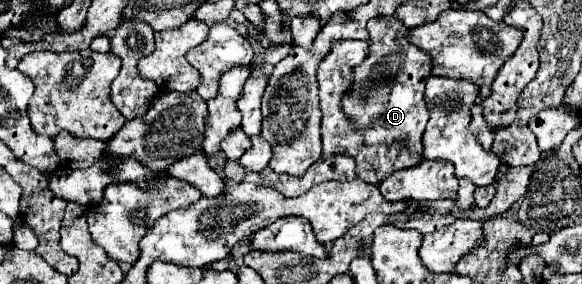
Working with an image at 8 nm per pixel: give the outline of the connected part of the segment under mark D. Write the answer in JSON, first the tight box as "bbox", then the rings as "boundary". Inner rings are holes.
{"bbox":[341,16,431,156],"boundary":[[[393,16],[371,18],[371,22],[367,22],[367,28],[369,28],[369,54],[359,66],[353,68],[353,84],[351,90],[347,90],[347,94],[343,94],[341,98],[341,110],[345,112],[353,130],[363,136],[365,146],[373,144],[391,146],[393,142],[403,142],[403,146],[407,146],[411,154],[423,156],[421,136],[429,120],[429,110],[423,102],[423,90],[427,78],[431,76],[431,58],[423,50],[417,50],[413,44],[409,44],[407,28]]]}

